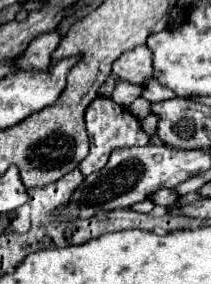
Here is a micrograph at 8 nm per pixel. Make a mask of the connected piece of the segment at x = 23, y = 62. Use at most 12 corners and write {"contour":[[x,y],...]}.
{"contour":[[57,32],[35,38],[17,68],[47,68]]}

